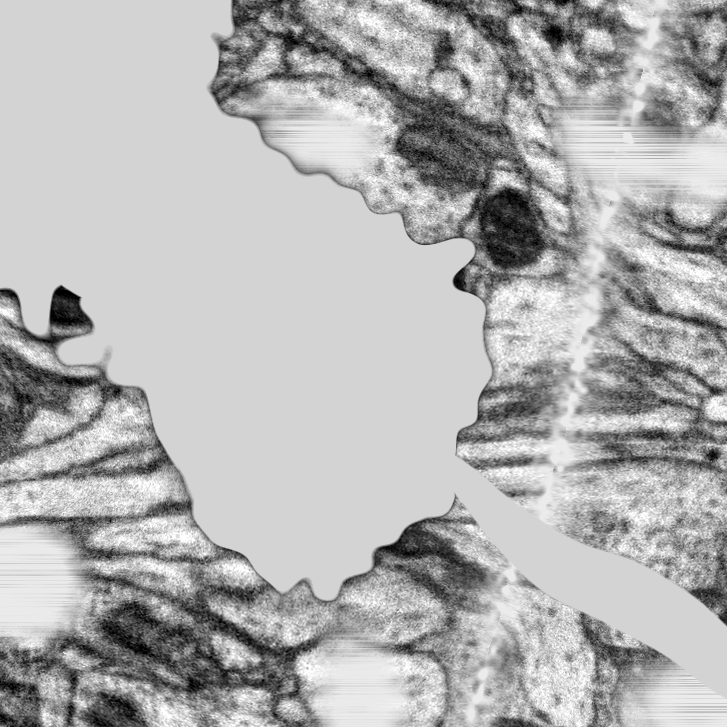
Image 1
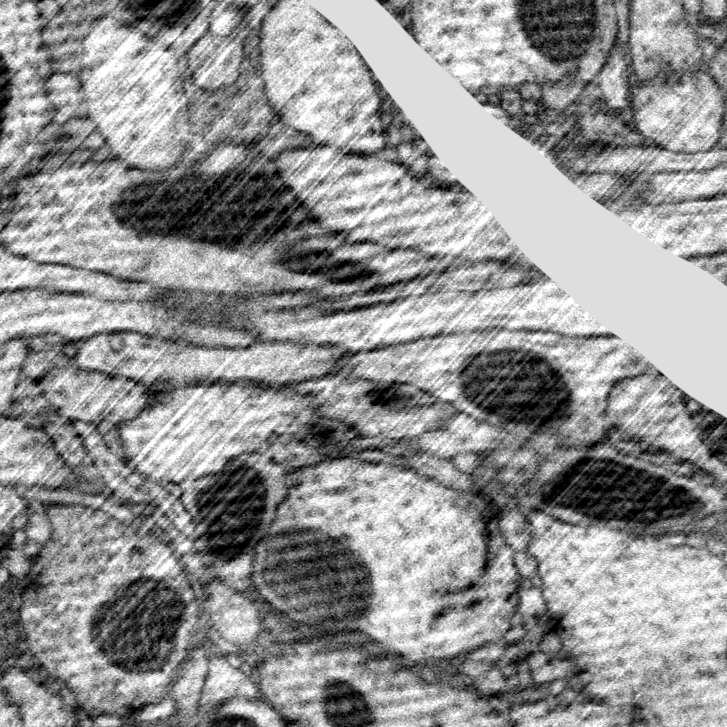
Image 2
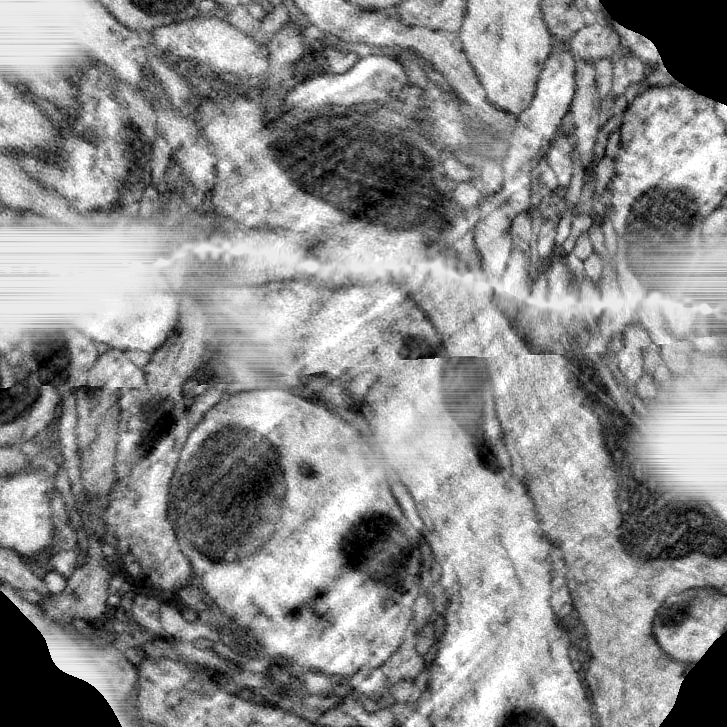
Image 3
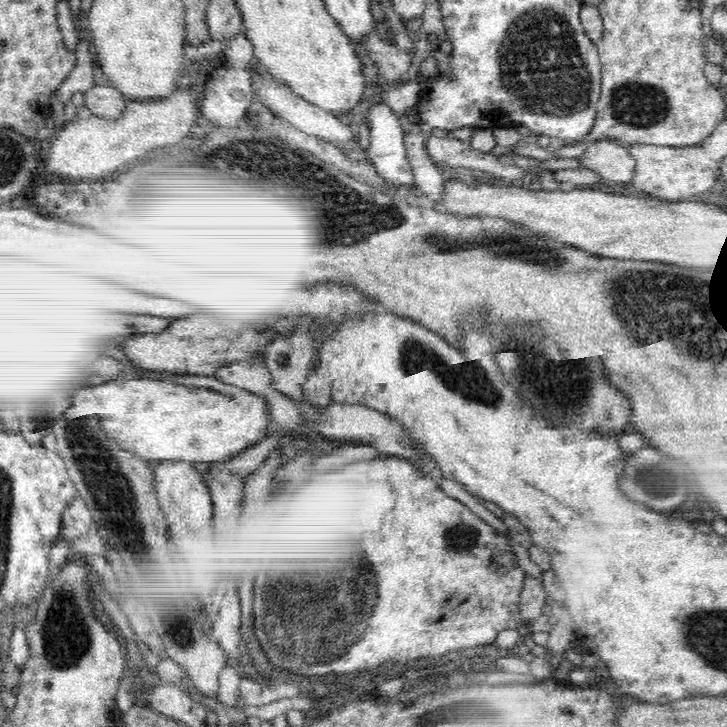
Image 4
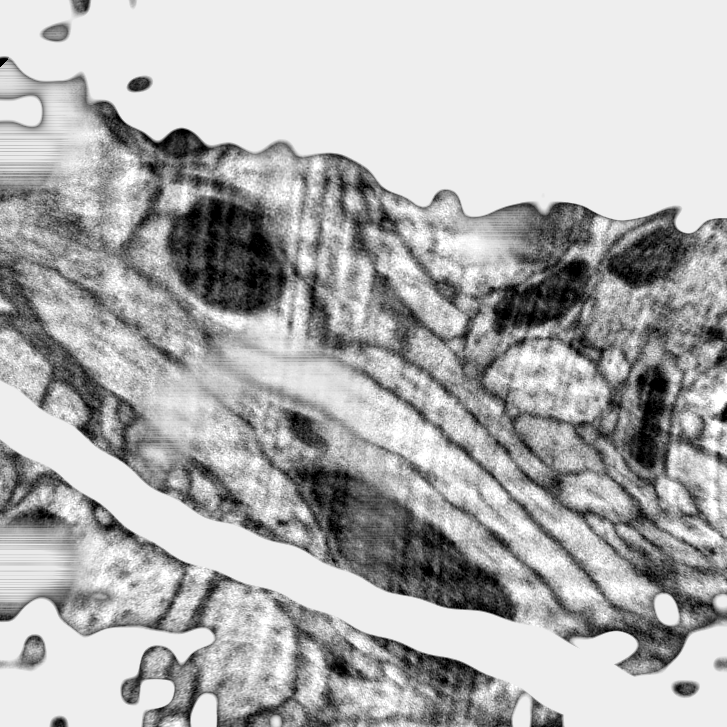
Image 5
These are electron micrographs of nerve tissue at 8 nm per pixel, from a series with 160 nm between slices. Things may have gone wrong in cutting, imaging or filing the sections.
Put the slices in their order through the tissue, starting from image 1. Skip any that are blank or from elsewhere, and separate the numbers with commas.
1, 2, 5, 4, 3

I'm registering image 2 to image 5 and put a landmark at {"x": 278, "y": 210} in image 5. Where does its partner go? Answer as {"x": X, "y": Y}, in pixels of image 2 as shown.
{"x": 500, "y": 441}

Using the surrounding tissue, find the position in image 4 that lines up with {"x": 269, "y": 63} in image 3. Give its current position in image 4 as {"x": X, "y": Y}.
{"x": 125, "y": 150}

